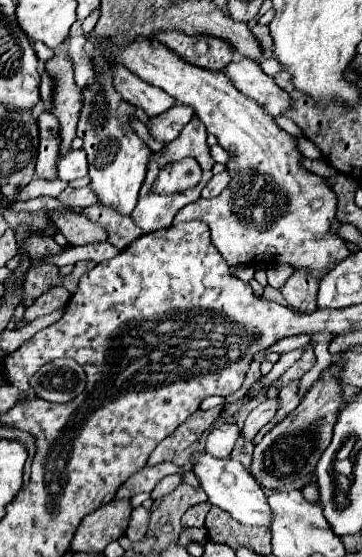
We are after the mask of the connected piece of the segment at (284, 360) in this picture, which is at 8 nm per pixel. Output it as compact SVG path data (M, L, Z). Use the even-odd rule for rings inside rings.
M311 342L308 343L308 347L303 347L297 349L297 351L287 351L287 353L281 353L281 357L279 357L279 361L273 365L273 369L271 369L271 373L269 375L265 375L261 381L257 381L255 385L253 385L253 389L255 391L259 391L261 387L265 387L265 385L269 385L271 381L275 381L281 373L285 373L301 355L303 355L303 351L306 351L308 348L313 348L313 344Z

